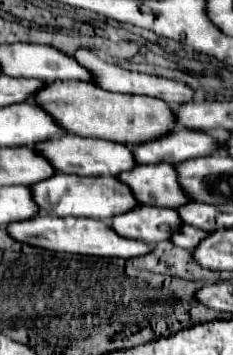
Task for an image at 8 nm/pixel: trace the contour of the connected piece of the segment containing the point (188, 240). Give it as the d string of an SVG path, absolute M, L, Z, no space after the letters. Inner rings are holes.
M183 226L179 232L173 234L171 242L179 248L187 248L187 250L195 250L195 246L199 246L201 240L205 240L209 236L209 232L203 232L199 228L191 228L191 226Z

